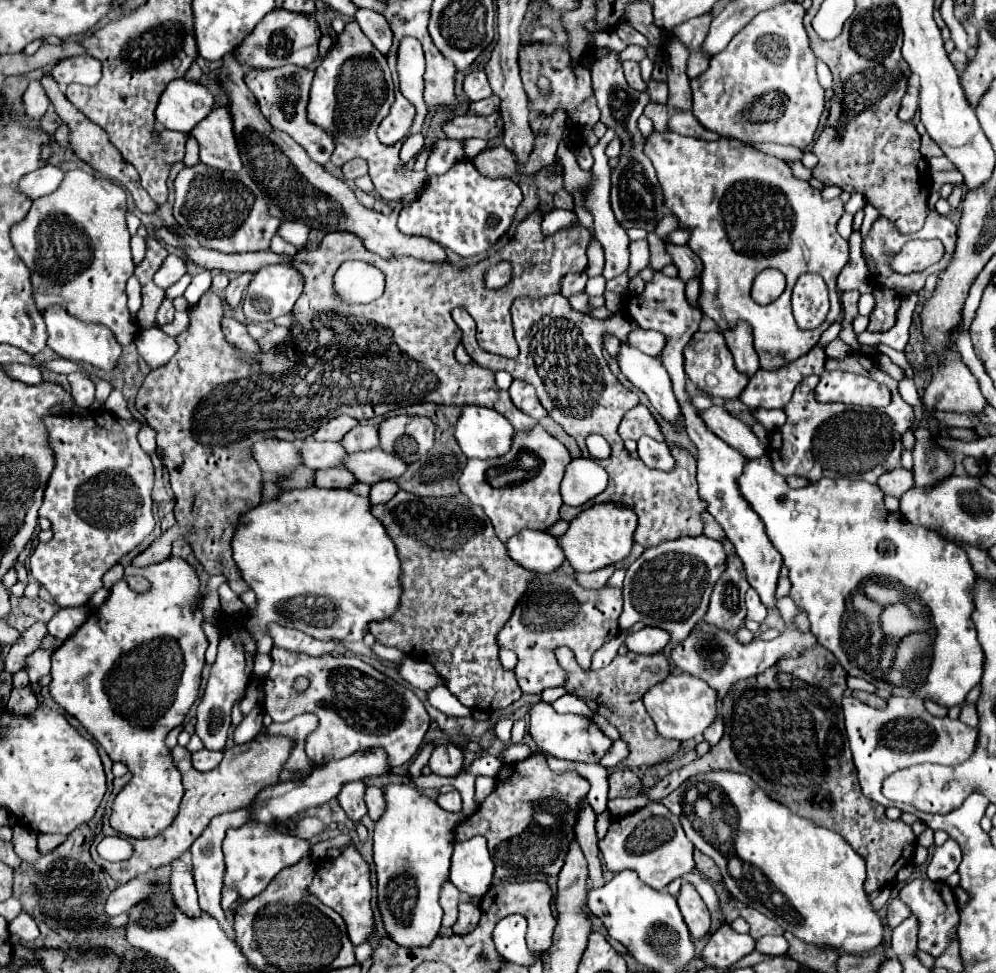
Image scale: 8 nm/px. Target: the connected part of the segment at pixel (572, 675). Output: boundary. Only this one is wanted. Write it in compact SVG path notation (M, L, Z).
M568 647L557 648L555 656L561 669L567 673L567 679L563 685L565 691L583 699L593 713L603 715L621 733L621 739L629 745L629 755L621 761L621 767L633 769L633 767L641 767L641 765L649 765L649 767L659 765L659 763L667 761L669 757L673 757L673 753L679 751L679 747L681 747L679 741L663 739L661 735L657 735L655 725L643 705L643 695L647 693L647 689L661 683L663 679L667 679L671 675L669 659L665 655L661 655L661 653L637 655L637 653L629 651L623 657L617 655L609 663L609 667L591 671L591 673L583 673L579 669L574 653Z

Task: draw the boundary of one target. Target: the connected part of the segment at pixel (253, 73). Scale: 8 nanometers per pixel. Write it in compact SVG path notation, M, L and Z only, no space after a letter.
M283 65L283 67L275 67L275 69L251 67L245 73L245 83L253 91L257 103L261 107L261 113L267 117L267 121L275 129L279 129L279 131L287 133L291 139L295 139L315 163L325 165L329 161L335 145L333 145L333 139L323 129L315 127L313 123L307 123L305 109L307 109L309 87L311 87L309 73L315 73L315 71L309 67L297 67L297 65Z

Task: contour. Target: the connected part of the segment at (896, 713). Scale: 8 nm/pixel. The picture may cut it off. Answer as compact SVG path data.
M849 695L843 697L843 711L853 761L859 771L861 791L867 799L873 799L883 807L889 807L889 801L881 793L881 781L889 771L919 763L959 765L969 759L969 755L973 755L977 745L979 729L973 729L961 721L951 721L949 717L933 717L923 707L923 699L919 697L891 695L885 709L875 709Z

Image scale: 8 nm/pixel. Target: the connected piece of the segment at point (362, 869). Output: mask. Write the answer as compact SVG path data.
M347 845L337 859L323 859L315 867L315 877L309 885L309 893L315 895L321 903L337 911L345 925L351 943L357 947L375 933L375 919L373 919L373 909L371 909L371 881L369 881L369 865L365 859L359 855L355 845Z

